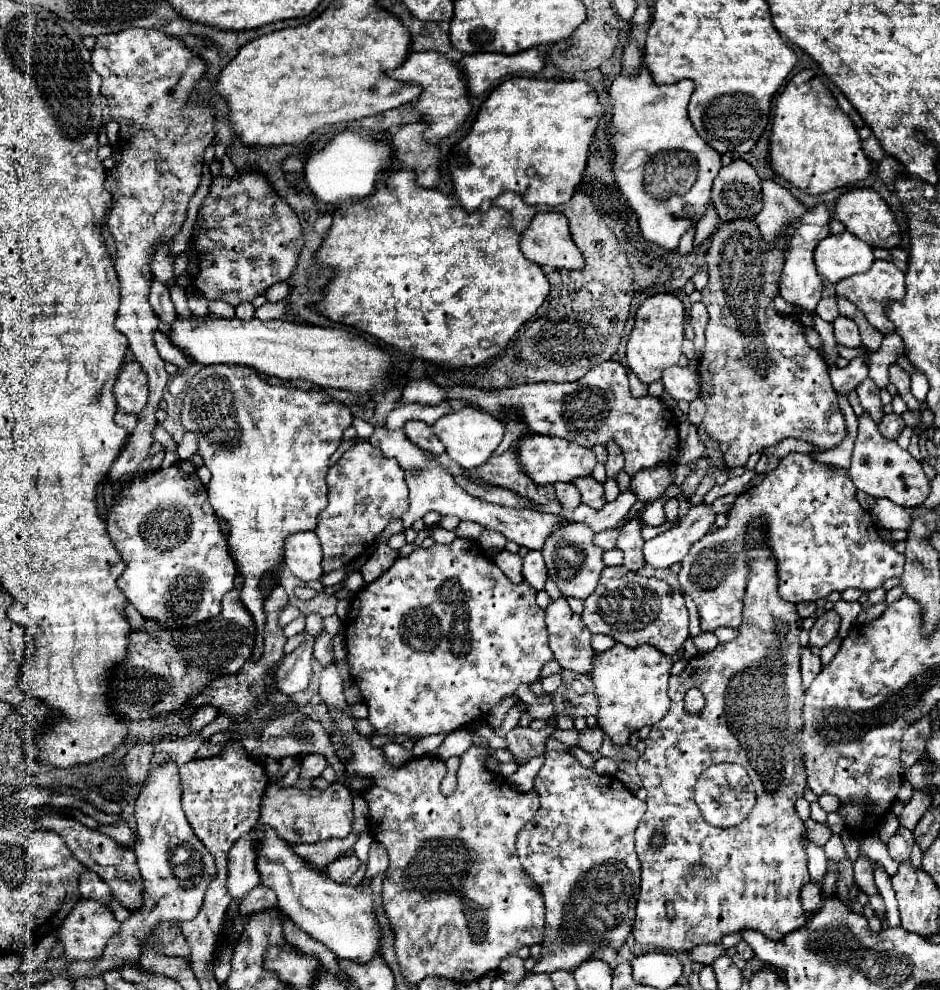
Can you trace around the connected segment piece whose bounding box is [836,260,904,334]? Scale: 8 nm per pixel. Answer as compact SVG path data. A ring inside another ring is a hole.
M874 260L872 268L870 268L868 272L842 278L842 280L836 284L836 294L838 294L838 296L846 296L860 312L864 312L866 320L868 320L878 332L890 334L890 332L894 332L894 324L886 318L884 306L886 306L888 300L904 298L904 274L902 274L902 270L900 270L894 262Z

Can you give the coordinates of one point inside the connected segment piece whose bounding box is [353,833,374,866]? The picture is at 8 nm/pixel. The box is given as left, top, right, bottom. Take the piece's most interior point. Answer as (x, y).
(361, 848)

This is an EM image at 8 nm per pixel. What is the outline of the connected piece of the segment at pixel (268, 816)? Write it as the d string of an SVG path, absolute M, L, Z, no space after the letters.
M336 782L326 790L318 788L278 788L270 784L268 792L264 792L264 800L260 806L260 820L276 828L276 832L294 844L316 844L320 840L330 838L344 838L350 834L350 826L354 820L352 814L352 792Z

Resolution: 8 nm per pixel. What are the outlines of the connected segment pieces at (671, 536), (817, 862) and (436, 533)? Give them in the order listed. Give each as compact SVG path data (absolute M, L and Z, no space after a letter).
M692 506L680 526L666 530L644 544L646 564L652 568L670 568L672 564L682 562L688 548L710 530L714 518L716 514L710 506Z
M808 844L806 846L806 854L808 854L808 870L810 870L810 880L816 882L820 888L824 888L824 876L826 876L826 866L828 866L828 858L824 854L822 848Z
M430 526L428 536L434 538L436 542L440 542L440 544L448 544L448 542L452 542L456 538L456 534L452 530L444 530L442 526Z

